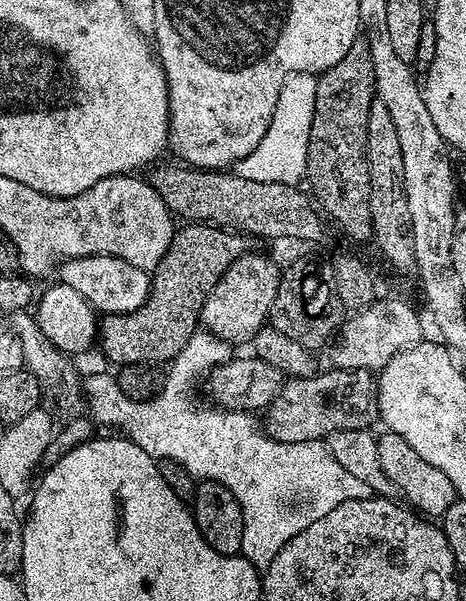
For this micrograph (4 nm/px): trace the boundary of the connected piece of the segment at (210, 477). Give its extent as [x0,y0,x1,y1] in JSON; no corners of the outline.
[82,331,372,571]

